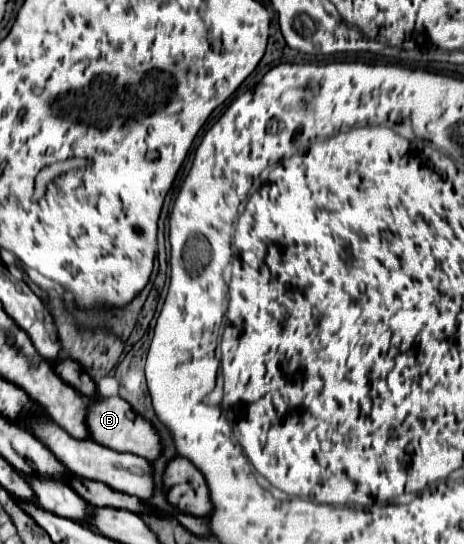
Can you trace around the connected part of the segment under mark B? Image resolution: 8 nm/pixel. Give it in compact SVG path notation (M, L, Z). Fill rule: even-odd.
M97 398L97 402L87 406L87 426L95 442L109 446L117 452L137 454L149 462L161 456L161 440L157 428L147 418L137 414L123 398Z

